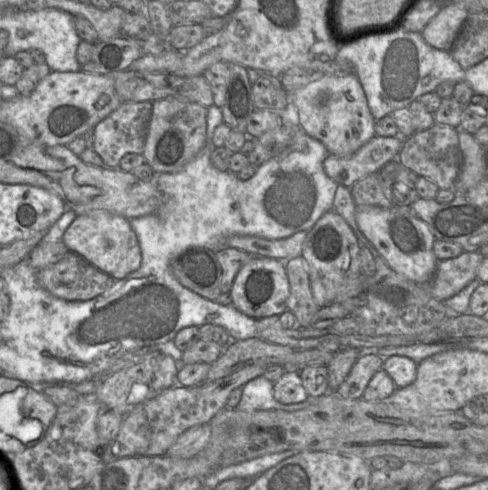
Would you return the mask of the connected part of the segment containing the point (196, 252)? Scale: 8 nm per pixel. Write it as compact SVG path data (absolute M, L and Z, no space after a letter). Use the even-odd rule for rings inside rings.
M186 249L172 260L170 269L181 285L205 299L215 301L222 294L222 269L215 252L209 249Z

